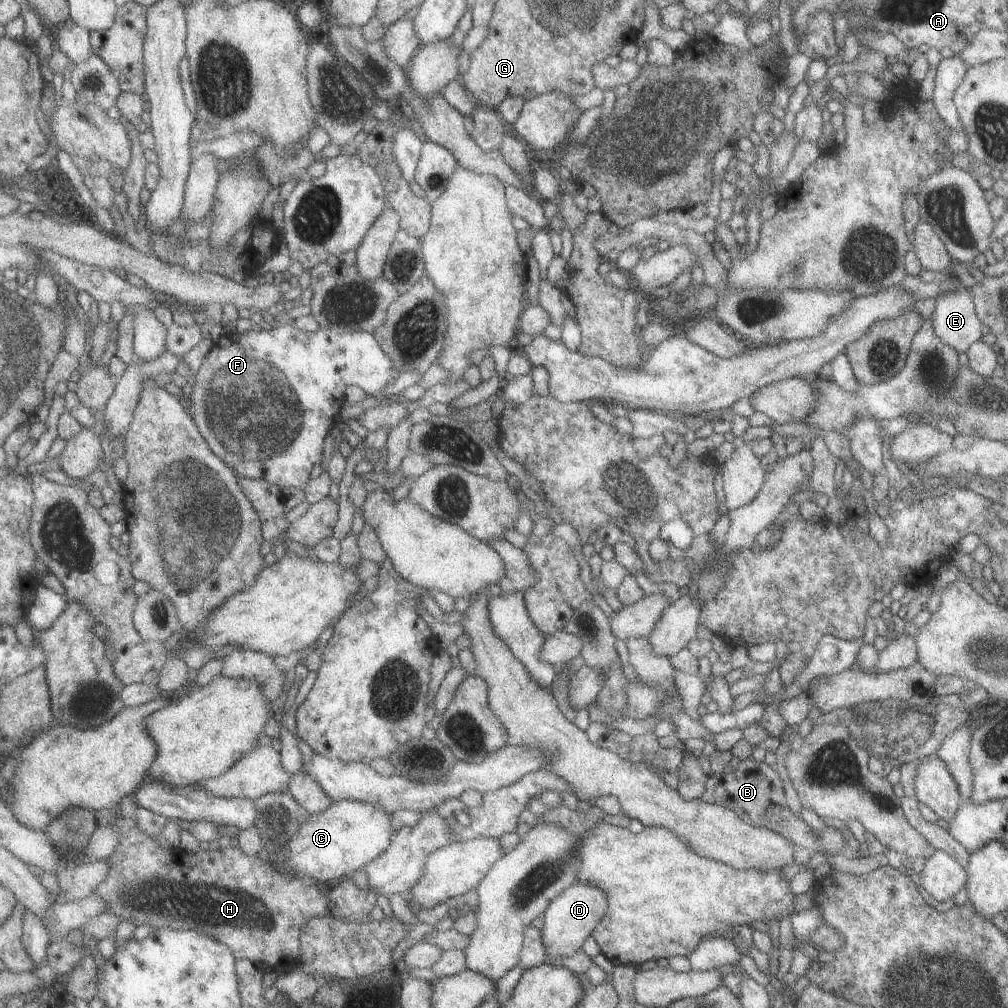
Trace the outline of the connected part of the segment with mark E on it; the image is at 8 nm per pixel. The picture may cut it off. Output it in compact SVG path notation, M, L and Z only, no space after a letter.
M956 287L935 299L935 310L931 314L933 329L948 346L954 347L958 353L961 353L972 343L981 340L984 324L977 316L973 296L966 287Z

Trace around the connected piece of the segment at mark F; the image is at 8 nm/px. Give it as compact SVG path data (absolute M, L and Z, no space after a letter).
M273 325L271 330L246 331L243 335L238 331L222 333L218 341L214 343L214 347L204 358L201 368L196 373L197 381L192 386L193 394L189 399L191 411L195 415L196 422L200 425L201 431L208 439L211 447L233 469L240 475L251 479L264 479L273 485L283 487L298 487L305 489L307 484L311 482L312 470L322 464L324 460L324 444L326 438L330 436L337 423L340 421L340 410L342 406L348 402L348 388L352 388L352 384L361 387L367 394L374 394L384 391L388 384L394 382L400 374L398 366L396 366L393 358L383 349L375 333L366 331L335 331L328 327L322 327L318 332L306 332L300 330L296 325Z

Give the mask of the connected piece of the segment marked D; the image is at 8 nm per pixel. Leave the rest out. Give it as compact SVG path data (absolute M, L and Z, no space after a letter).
M576 882L554 897L543 912L544 927L541 930L541 941L545 954L557 959L574 956L607 913L607 906L605 892L590 883Z

